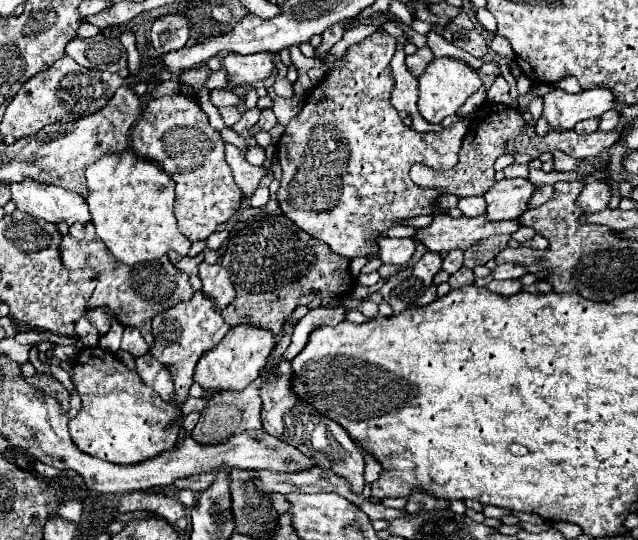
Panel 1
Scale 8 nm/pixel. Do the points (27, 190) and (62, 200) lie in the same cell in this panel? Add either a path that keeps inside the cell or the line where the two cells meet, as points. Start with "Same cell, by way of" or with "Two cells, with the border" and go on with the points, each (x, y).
Same cell, by way of (49, 195)

